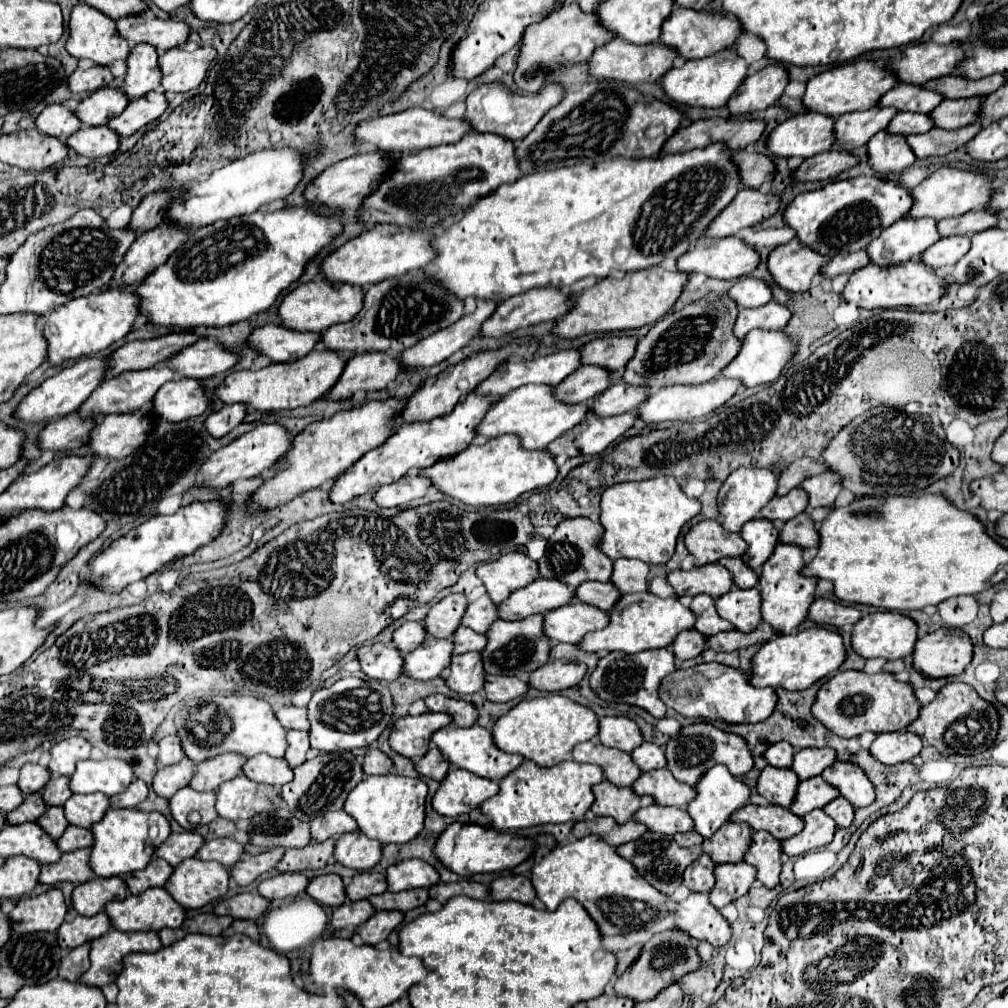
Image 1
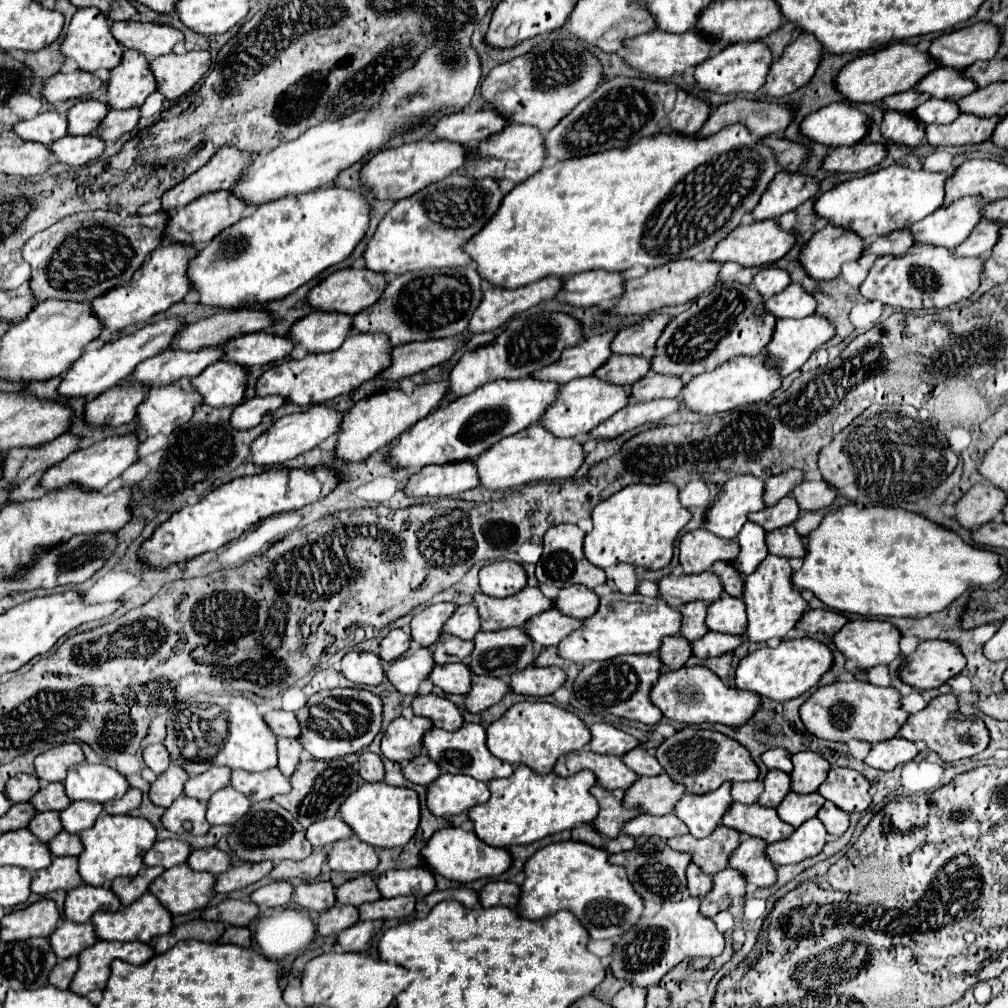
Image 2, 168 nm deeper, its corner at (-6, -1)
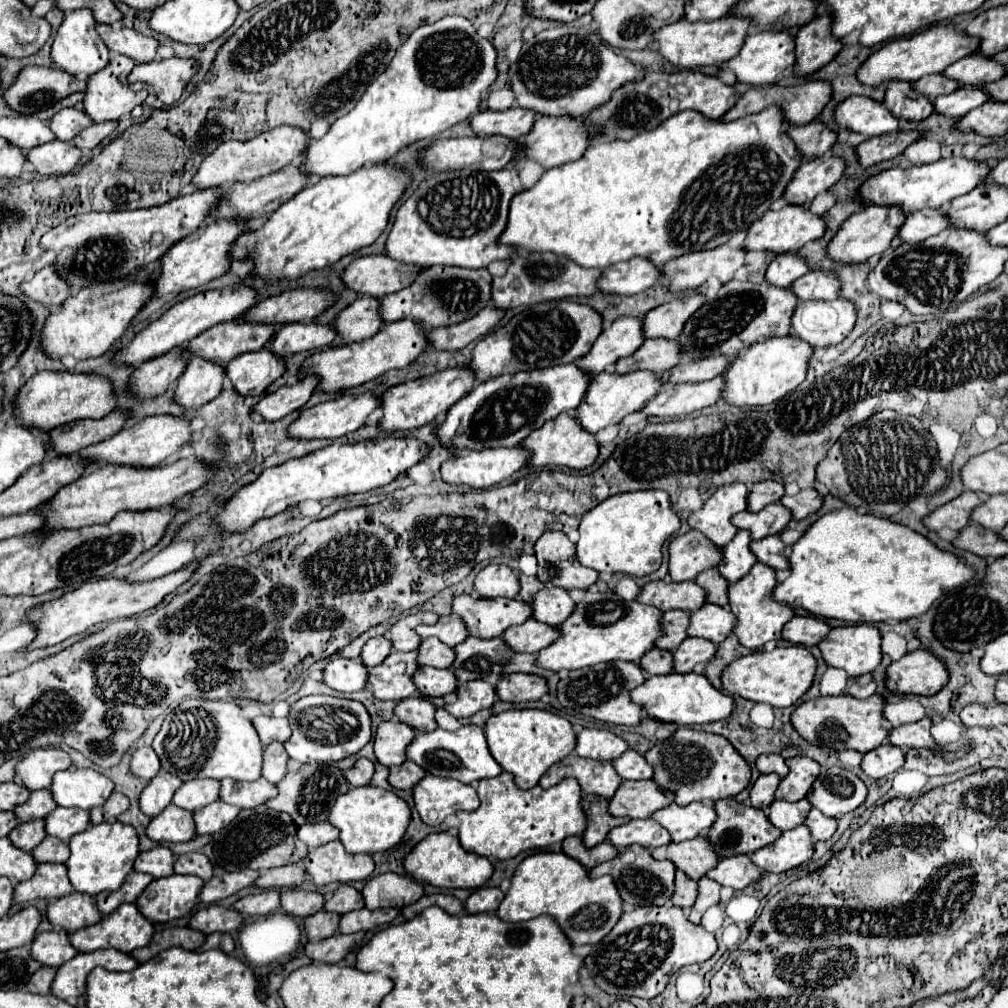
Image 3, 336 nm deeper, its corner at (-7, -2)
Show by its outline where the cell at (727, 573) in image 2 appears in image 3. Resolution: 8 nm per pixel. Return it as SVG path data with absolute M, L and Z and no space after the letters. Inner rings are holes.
M706 569L696 577L696 583L706 591L706 601L726 607L728 605L728 581L720 577L718 569Z

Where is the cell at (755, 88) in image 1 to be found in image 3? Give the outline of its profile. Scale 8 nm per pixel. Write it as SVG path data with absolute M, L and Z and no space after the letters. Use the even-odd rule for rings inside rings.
M814 17L810 23L800 27L796 35L796 75L808 75L820 69L830 63L840 49L842 41L830 37L830 17Z

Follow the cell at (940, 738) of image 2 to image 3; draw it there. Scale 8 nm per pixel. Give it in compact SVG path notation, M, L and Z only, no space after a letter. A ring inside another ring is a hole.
M928 717L916 721L916 723L908 723L908 725L900 725L896 729L890 731L890 737L888 741L900 749L910 749L910 747L928 747L928 749L934 749L936 743L930 735L930 725L932 721Z

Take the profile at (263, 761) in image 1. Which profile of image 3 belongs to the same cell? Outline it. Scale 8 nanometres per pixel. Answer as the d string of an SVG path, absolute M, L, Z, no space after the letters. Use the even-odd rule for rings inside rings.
M262 777L258 781L250 781L250 783L224 779L222 787L220 787L220 801L238 805L240 809L254 809L254 807L266 803L274 795L278 795L276 785L264 781Z

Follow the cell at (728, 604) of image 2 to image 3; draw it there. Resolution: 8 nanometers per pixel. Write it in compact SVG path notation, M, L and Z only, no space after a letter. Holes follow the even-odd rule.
M704 603L702 609L694 611L690 615L690 625L688 625L688 635L690 637L702 637L712 641L714 645L722 643L728 633L732 633L736 619L732 611L722 609L712 603Z

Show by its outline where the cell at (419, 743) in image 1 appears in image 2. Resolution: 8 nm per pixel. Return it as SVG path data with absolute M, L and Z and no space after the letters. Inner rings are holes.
M413 716L411 720L395 718L381 740L381 750L385 758L393 762L405 762L413 760L413 756L423 754L421 736L425 736L429 728L433 728L433 722L425 720L425 716Z

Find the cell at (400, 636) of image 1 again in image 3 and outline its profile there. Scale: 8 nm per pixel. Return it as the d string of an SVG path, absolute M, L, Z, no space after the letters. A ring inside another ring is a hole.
M380 635L380 637L370 639L370 641L362 647L360 659L362 659L362 663L364 663L368 669L372 669L372 667L376 667L378 663L382 663L382 661L390 655L390 651L392 651L390 641L388 641L384 635Z

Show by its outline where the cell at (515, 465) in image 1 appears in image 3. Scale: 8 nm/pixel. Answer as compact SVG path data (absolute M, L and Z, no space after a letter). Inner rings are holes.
M560 413L556 419L546 421L544 427L536 429L526 441L522 441L526 449L530 449L534 455L530 459L530 465L534 467L546 467L546 465L560 465L560 467L570 467L570 469L586 469L594 465L598 457L598 443L592 433L586 433L578 421L570 413Z

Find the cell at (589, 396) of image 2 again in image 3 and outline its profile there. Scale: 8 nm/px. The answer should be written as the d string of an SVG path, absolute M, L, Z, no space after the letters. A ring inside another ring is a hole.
M634 371L634 373L626 373L626 375L610 375L610 373L598 373L582 401L582 405L576 409L576 417L580 419L580 423L584 425L586 431L590 433L598 433L600 429L620 423L626 415L636 413L642 409L642 405L646 405L646 401L650 401L650 397L656 397L664 387L662 375L660 373L652 373L652 371Z

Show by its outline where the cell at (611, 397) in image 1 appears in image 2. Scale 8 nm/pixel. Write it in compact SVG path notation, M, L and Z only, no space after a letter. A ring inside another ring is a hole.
M647 374L643 380L631 386L631 400L657 400L657 398L677 398L683 388L683 380L675 376Z

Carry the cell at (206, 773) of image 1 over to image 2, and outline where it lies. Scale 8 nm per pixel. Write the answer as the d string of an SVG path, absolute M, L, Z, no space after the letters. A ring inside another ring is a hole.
M209 768L207 772L189 778L185 784L185 796L207 802L219 788L229 784L231 772L233 770L229 770L229 768Z

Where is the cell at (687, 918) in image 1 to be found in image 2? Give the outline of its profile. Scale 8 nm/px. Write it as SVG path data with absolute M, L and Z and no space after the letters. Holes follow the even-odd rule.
M685 896L679 902L665 902L661 912L657 912L653 918L641 918L633 926L633 930L629 930L617 940L617 948L611 954L613 962L609 964L611 974L631 984L651 986L657 984L673 966L677 966L689 956L719 956L725 948L725 934L717 930L711 918L701 916L699 904L699 898Z

